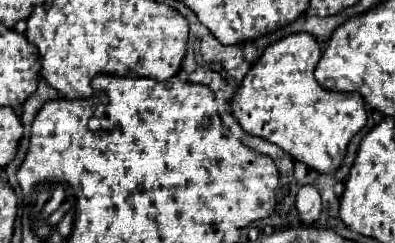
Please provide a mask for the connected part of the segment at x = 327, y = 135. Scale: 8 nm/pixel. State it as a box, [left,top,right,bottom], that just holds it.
[232,34,366,174]

